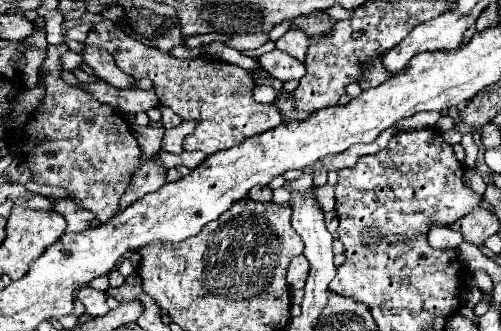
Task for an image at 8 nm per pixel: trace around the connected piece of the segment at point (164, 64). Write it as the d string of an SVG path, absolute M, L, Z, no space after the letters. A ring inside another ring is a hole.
M103 20L95 24L89 30L89 36L85 40L87 46L93 48L105 48L113 54L117 66L131 74L133 78L149 78L155 84L155 92L159 96L159 102L163 106L169 106L181 120L195 122L195 130L183 140L183 150L199 150L205 154L213 154L219 150L227 150L235 144L241 144L241 140L247 140L255 134L261 134L269 128L275 128L283 122L281 112L275 102L261 104L253 98L255 86L271 86L277 90L277 98L283 92L283 82L275 80L273 76L267 76L263 68L255 68L255 72L249 72L241 66L227 64L221 60L183 60L175 58L171 54L165 54L157 48L151 48L135 38L131 38L125 30L115 28L111 20Z

